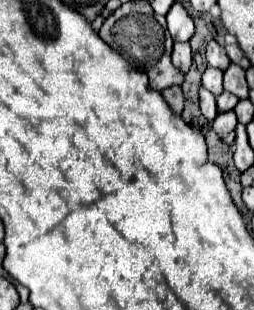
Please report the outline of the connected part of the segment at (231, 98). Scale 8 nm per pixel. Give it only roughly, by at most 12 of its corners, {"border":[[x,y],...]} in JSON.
{"border":[[223,91],[217,97],[219,111],[231,111],[237,105],[233,93]]}

